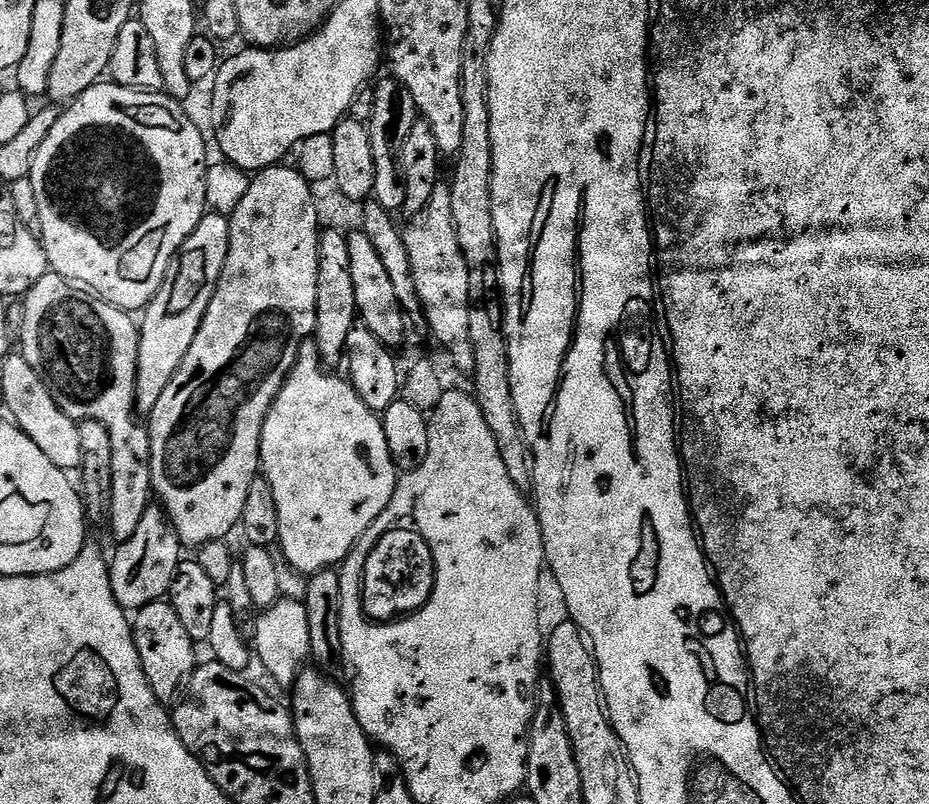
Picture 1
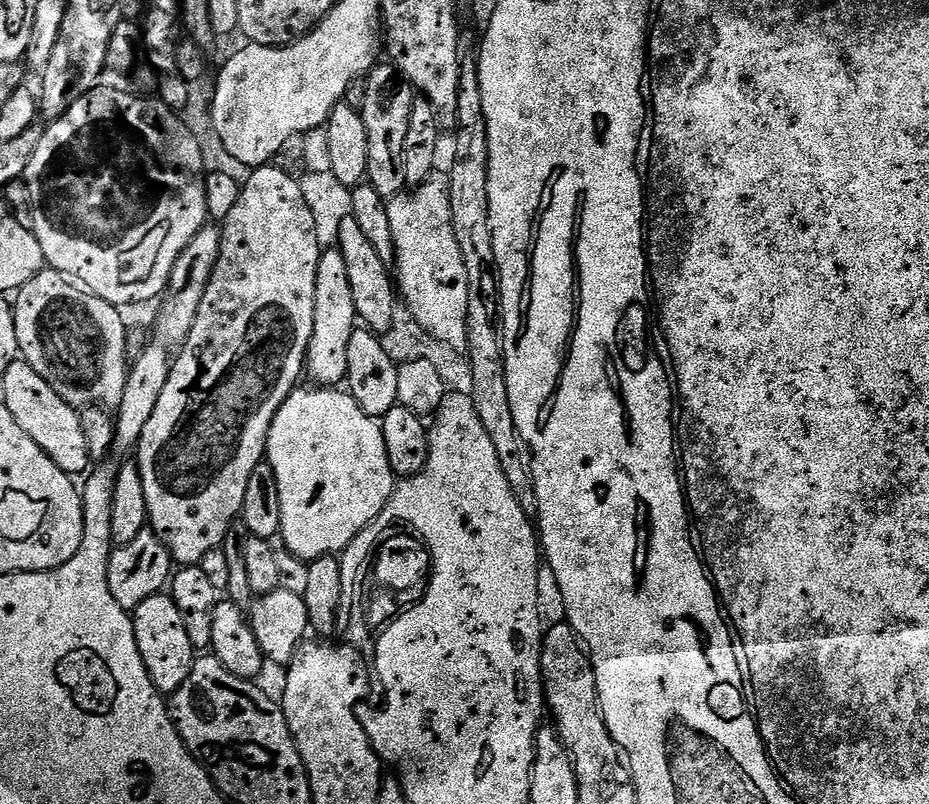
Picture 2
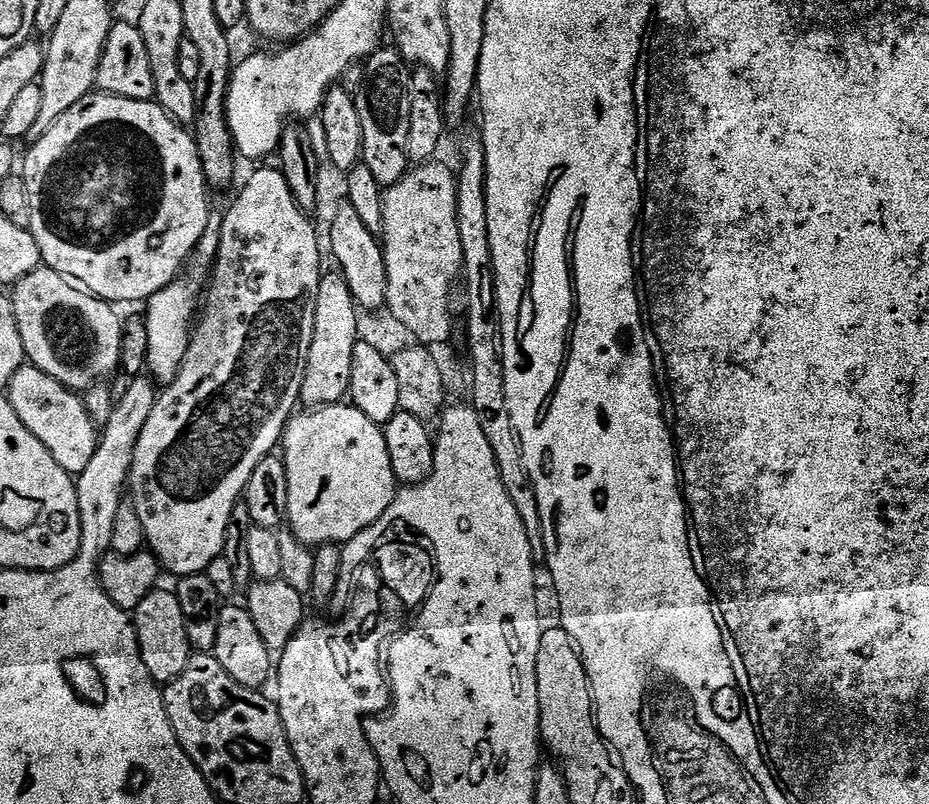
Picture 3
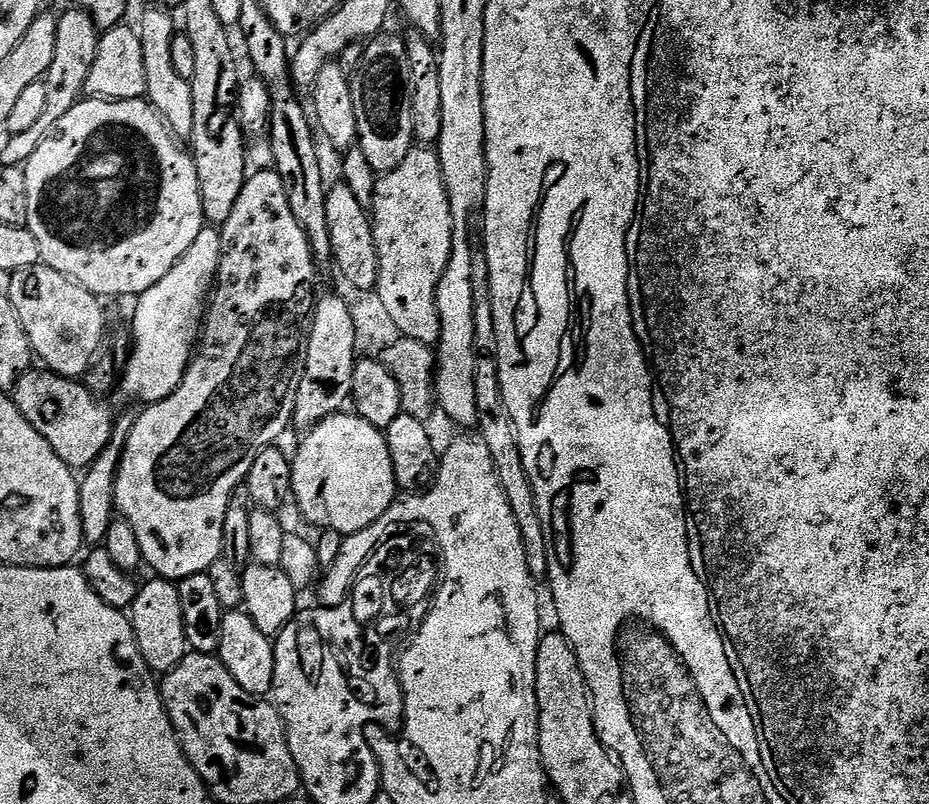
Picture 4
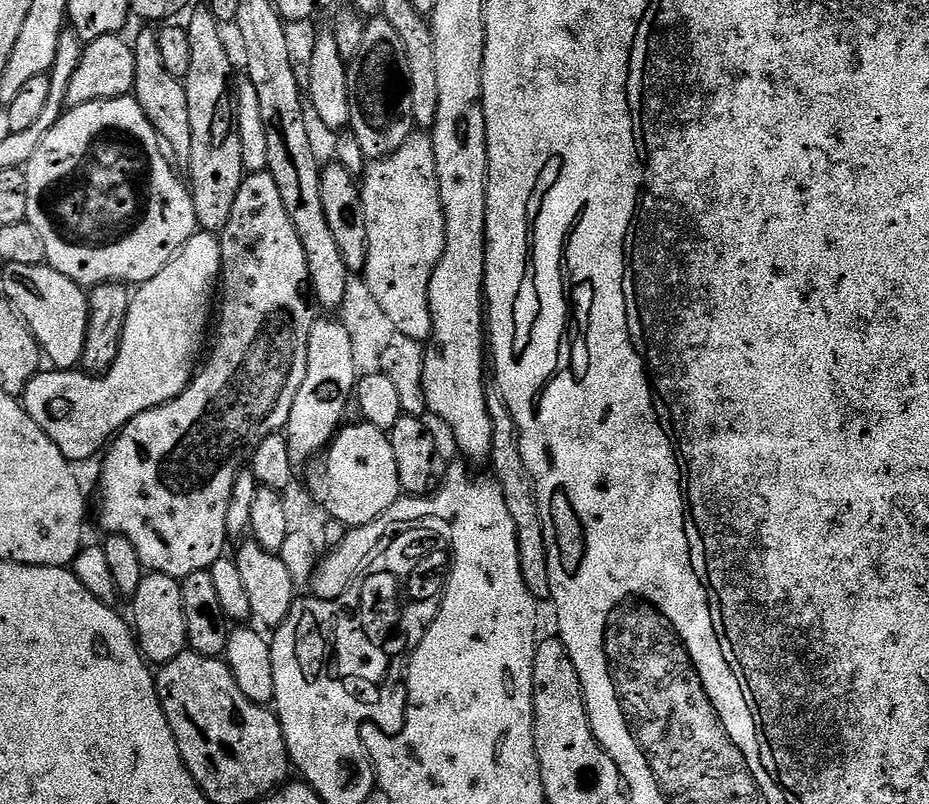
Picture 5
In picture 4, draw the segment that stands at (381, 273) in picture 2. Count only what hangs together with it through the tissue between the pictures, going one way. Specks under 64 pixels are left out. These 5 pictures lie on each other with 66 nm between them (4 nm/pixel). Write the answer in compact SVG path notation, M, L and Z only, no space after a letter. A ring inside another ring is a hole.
M341 182L327 189L326 222L330 230L331 263L336 264L337 270L341 272L339 275L346 282L350 282L350 286L358 286L358 290L373 291L378 282L378 250L374 246L372 217L354 198L350 186Z

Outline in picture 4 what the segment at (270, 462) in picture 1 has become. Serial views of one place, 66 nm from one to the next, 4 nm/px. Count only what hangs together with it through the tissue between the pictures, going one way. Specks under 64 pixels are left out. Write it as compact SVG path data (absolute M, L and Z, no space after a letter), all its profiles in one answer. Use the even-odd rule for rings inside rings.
M341 410L335 416L327 416L314 427L307 429L304 441L300 444L300 449L291 457L292 463L292 489L291 495L296 498L296 504L300 507L300 512L312 524L317 524L317 529L323 530L329 528L330 530L338 530L344 536L353 536L358 530L366 530L366 526L371 524L379 525L382 514L386 514L386 510L390 510L390 506L398 499L398 489L396 486L396 479L394 478L394 466L390 458L390 450L388 449L387 435L381 429L370 426L370 422L366 422L355 414L349 414L347 411Z

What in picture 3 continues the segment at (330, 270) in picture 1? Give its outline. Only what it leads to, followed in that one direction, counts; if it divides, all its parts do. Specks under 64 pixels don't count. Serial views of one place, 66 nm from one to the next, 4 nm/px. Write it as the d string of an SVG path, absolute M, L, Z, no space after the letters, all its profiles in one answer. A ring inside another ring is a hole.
M339 270L331 271L321 275L316 295L314 334L300 391L300 404L304 406L339 404L349 395L350 370L354 366L354 346L359 334L358 305L350 294L350 286L346 286L346 278Z

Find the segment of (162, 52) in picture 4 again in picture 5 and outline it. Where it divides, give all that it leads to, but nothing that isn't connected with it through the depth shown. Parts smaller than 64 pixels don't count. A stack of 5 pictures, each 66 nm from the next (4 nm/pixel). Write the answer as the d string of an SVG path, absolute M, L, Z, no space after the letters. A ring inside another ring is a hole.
M144 26L137 34L136 40L134 39L132 49L136 78L134 99L150 118L161 141L170 149L171 155L177 161L180 159L180 162L187 162L190 158L190 110L186 106L186 90L182 81L174 78L170 70L166 70L166 62L162 62L162 46L157 29Z

